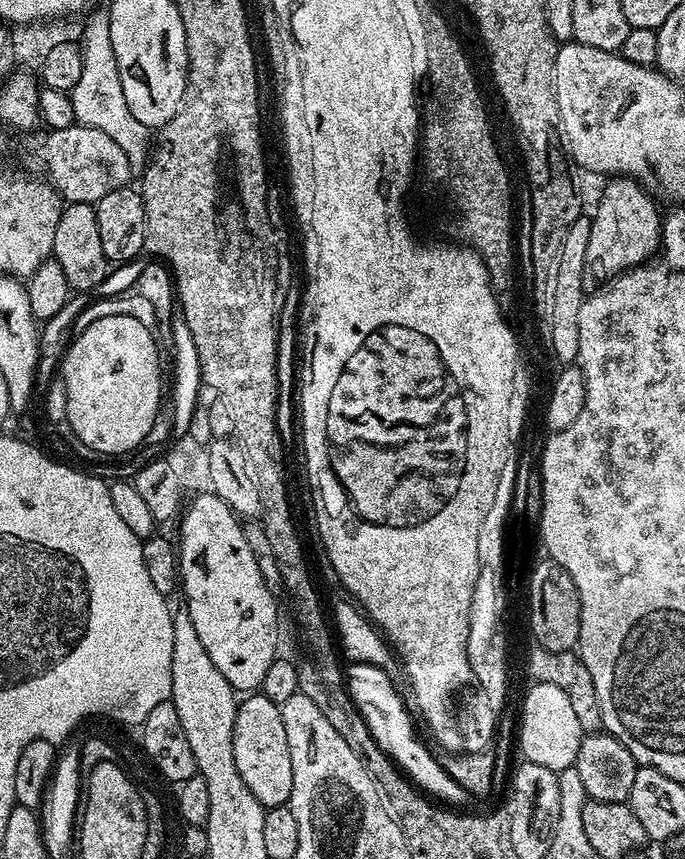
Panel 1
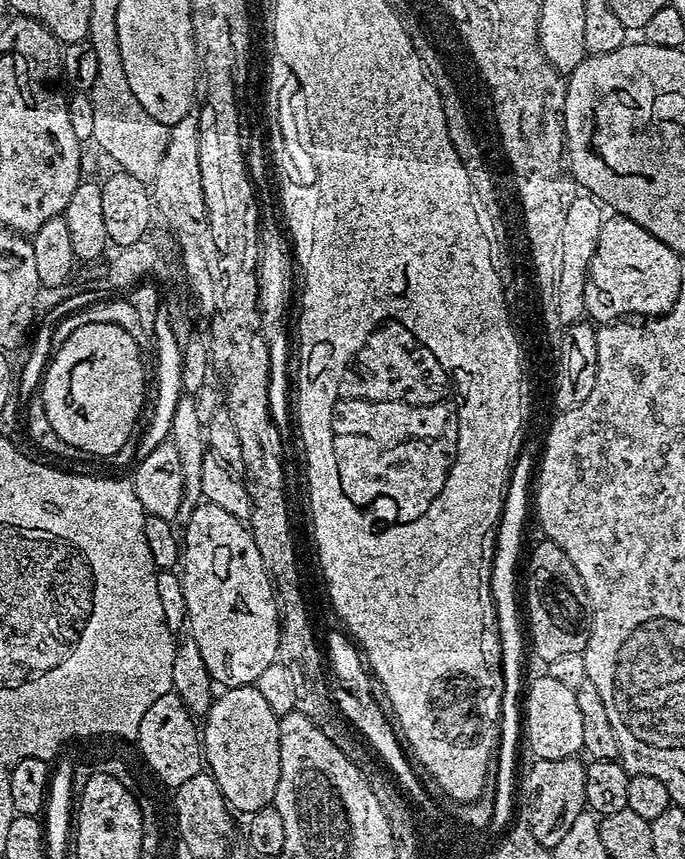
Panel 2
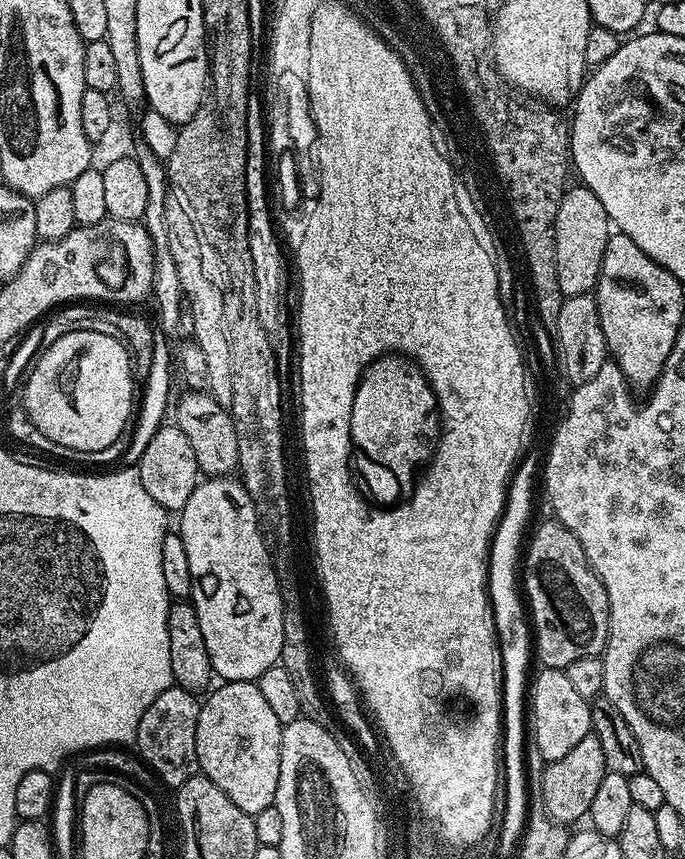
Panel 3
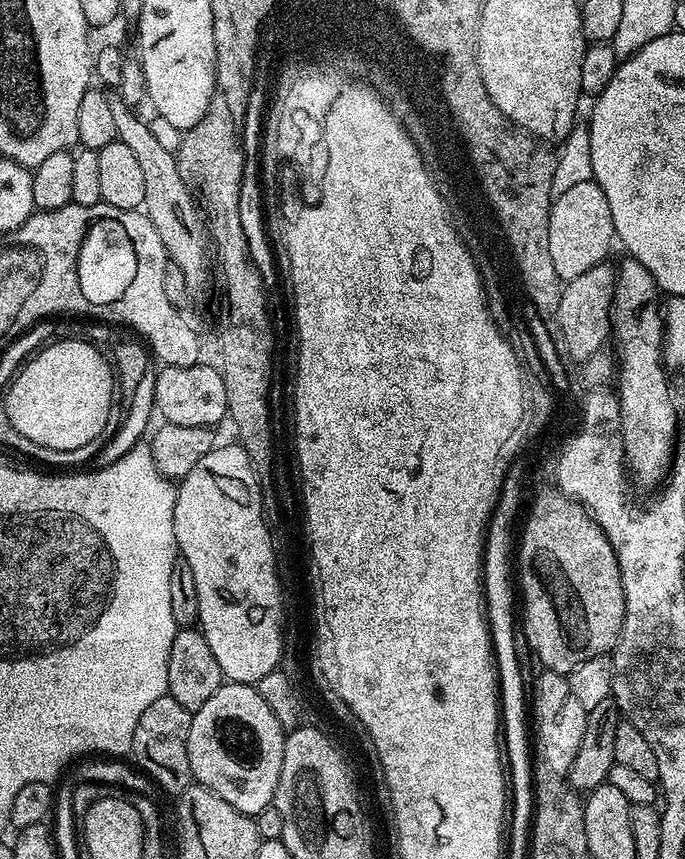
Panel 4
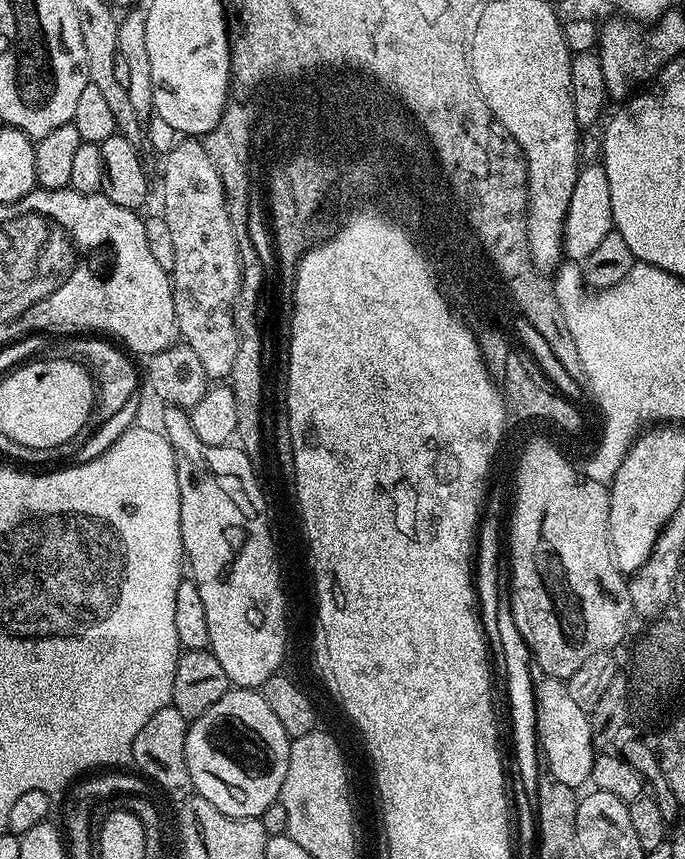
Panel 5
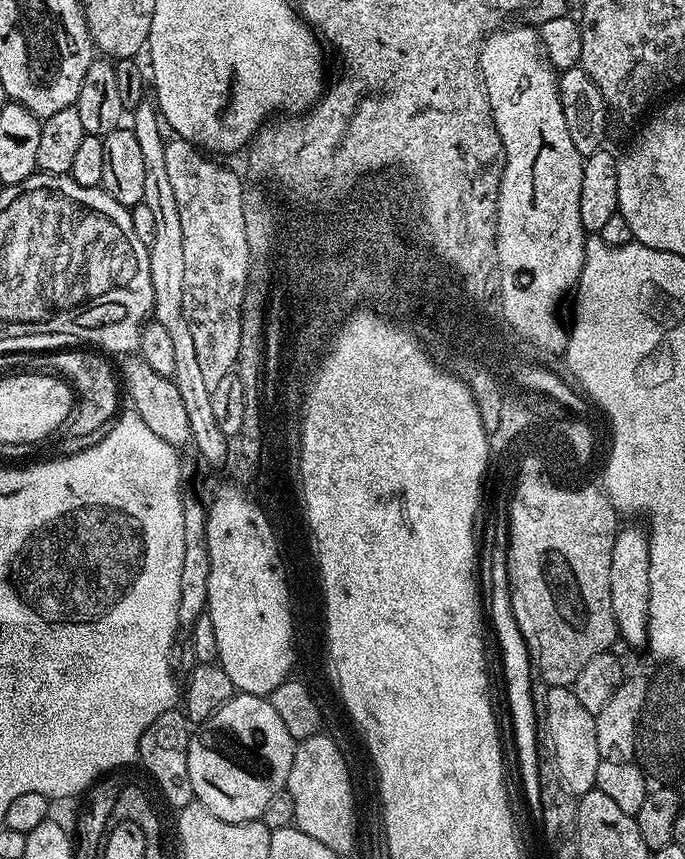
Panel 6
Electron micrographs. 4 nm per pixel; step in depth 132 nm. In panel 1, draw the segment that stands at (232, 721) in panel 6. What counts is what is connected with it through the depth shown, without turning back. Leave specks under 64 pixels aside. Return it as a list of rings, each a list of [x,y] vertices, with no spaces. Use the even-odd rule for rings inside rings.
[[[262,694],[245,695],[239,701],[234,718],[233,750],[238,773],[250,788],[250,792],[254,794],[254,798],[263,804],[265,809],[287,805],[290,790],[294,786],[294,769],[290,766],[290,746],[286,742],[286,726],[282,726],[280,705]]]

